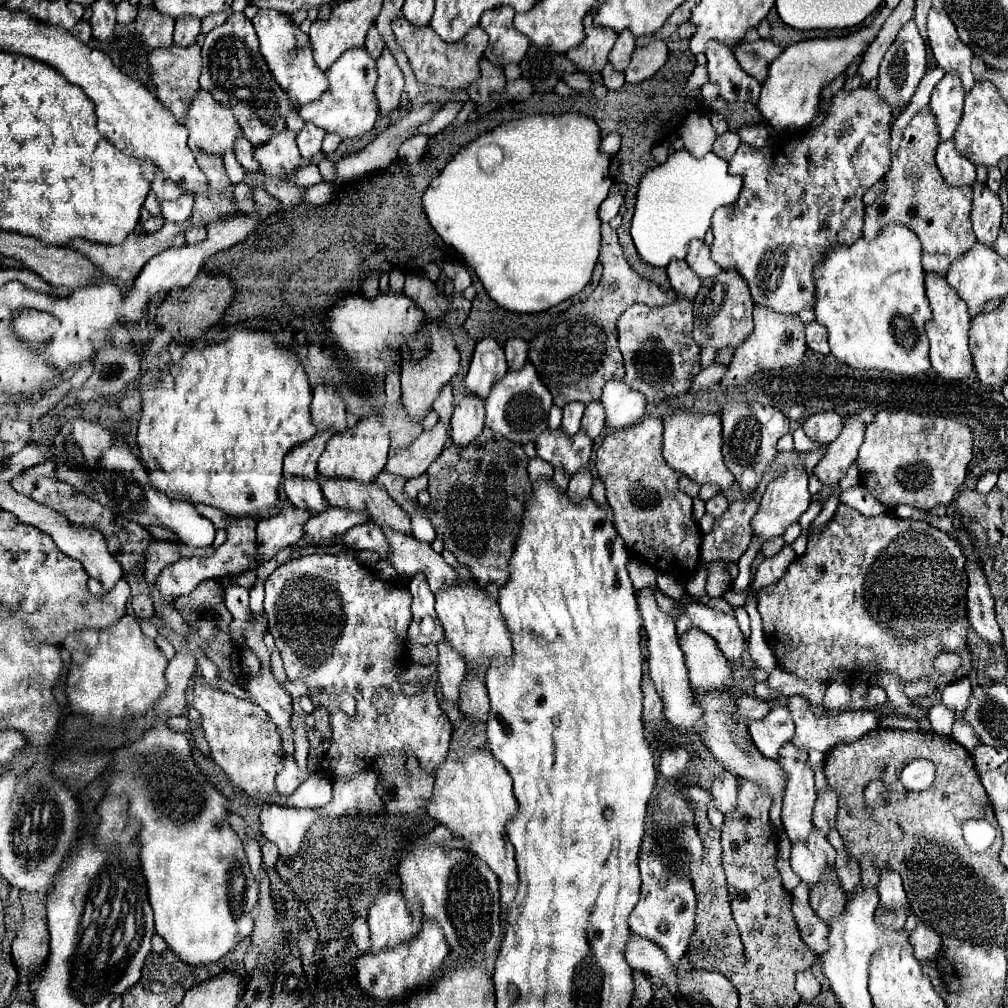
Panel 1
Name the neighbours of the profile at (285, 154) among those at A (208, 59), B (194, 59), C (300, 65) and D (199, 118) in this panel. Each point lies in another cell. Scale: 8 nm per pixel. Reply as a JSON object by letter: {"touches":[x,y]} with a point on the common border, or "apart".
{"A":{"touches":[271,138]},"B":"apart","C":"apart","D":"apart"}

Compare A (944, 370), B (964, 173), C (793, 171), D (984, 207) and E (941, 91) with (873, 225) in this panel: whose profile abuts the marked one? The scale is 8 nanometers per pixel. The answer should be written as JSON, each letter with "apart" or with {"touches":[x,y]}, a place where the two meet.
{"A":{"touches":[935,273]},"B":{"touches":[941,174]},"C":{"touches":[862,221]},"D":{"touches":[970,214]},"E":{"touches":[935,122]}}

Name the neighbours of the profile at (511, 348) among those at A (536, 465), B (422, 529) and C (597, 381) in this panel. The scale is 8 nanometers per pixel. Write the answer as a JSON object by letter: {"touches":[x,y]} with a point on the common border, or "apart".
{"A":"apart","B":"apart","C":{"touches":[527,351]}}

